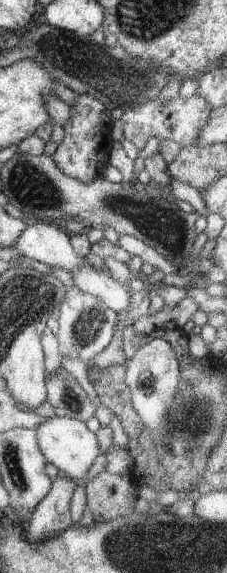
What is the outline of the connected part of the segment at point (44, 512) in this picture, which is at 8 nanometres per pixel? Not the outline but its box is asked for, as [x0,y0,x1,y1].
[25,478,75,545]

